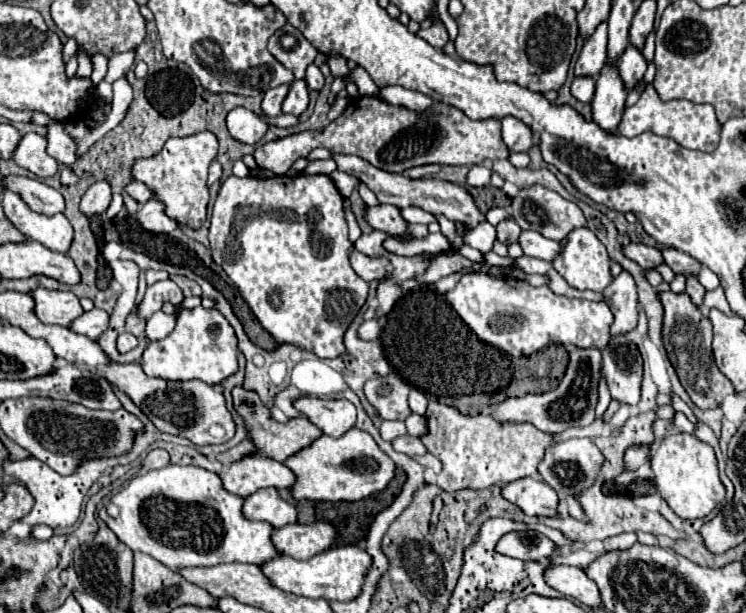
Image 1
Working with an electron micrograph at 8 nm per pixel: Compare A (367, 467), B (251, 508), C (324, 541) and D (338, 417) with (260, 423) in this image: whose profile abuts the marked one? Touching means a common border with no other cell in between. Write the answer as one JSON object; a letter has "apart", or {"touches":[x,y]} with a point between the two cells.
{"A":{"touches":[302,448]},"B":"apart","C":"apart","D":{"touches":[312,423]}}

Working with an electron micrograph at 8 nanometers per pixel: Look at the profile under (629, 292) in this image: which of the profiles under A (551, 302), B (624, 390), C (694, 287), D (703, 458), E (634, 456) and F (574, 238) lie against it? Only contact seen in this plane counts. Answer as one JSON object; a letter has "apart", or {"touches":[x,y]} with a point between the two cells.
{"A":{"touches":[611,314]},"B":{"touches":[618,334]},"C":"apart","D":"apart","E":"apart","F":{"touches":[607,285]}}

